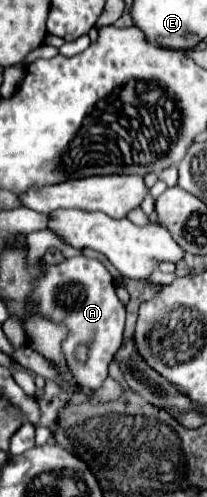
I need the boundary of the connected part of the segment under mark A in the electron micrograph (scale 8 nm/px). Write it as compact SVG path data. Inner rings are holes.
M84 255L66 259L60 265L46 265L46 273L36 283L34 303L42 315L68 327L70 335L62 343L68 359L68 367L74 377L90 389L98 389L108 377L108 363L122 343L124 331L124 305L116 297L114 277L98 259L88 259ZM78 345L88 345L88 359L78 361L74 351Z

